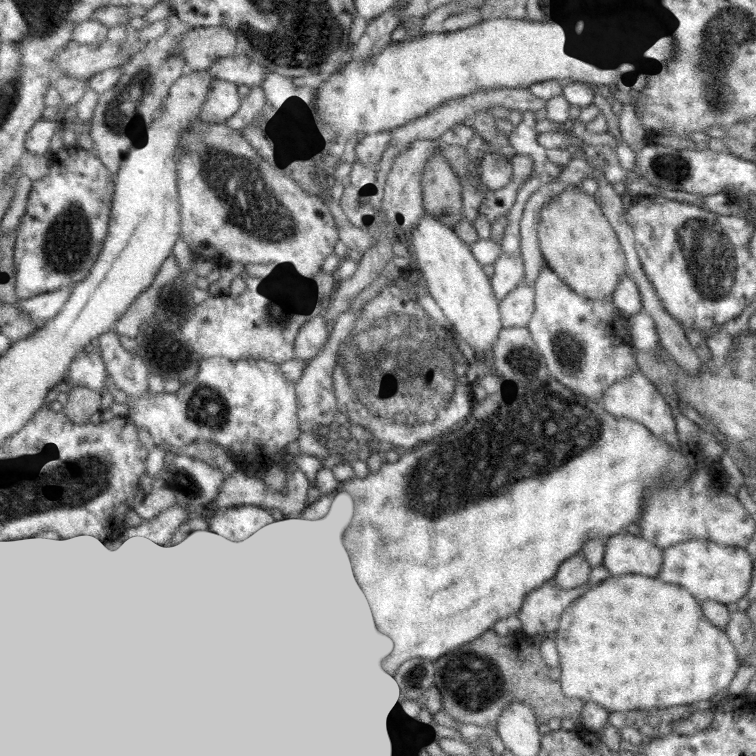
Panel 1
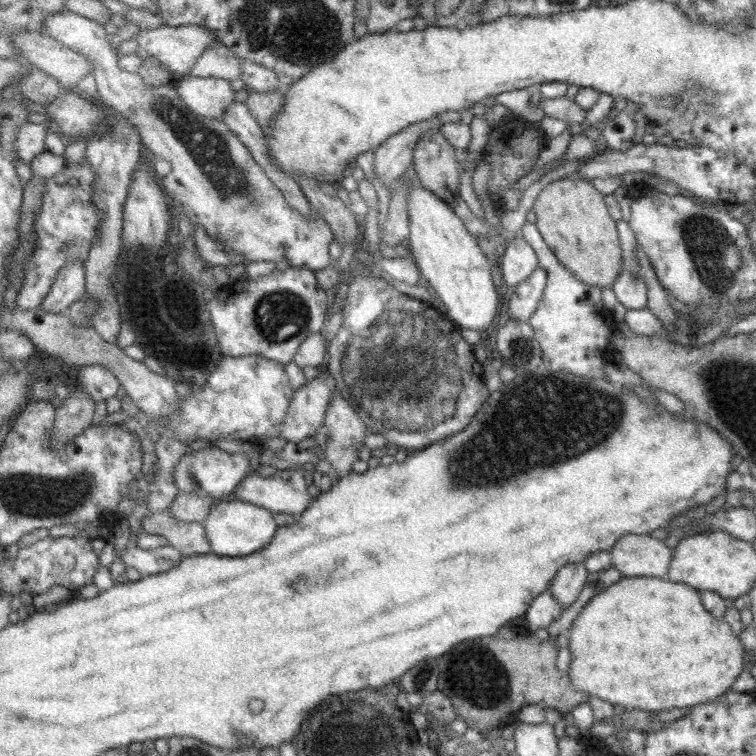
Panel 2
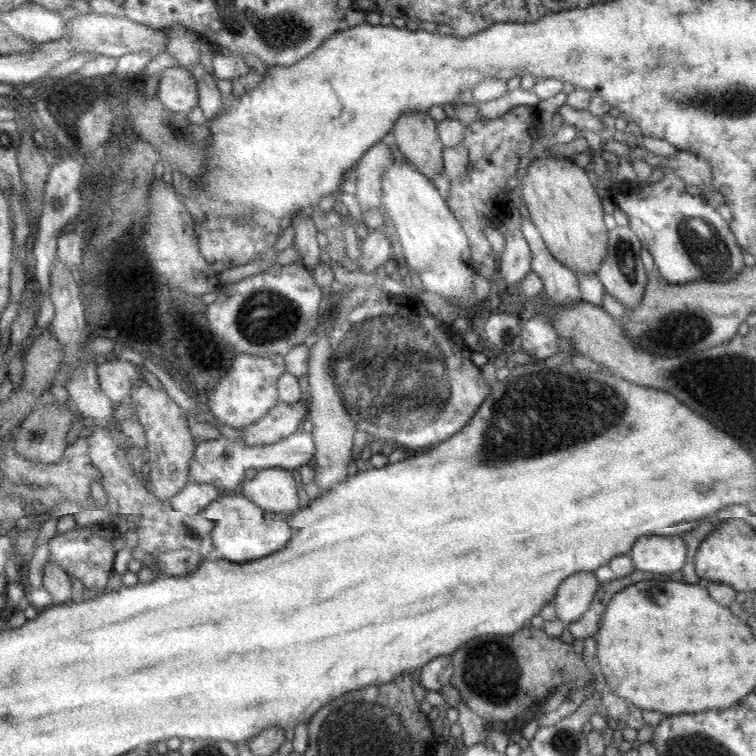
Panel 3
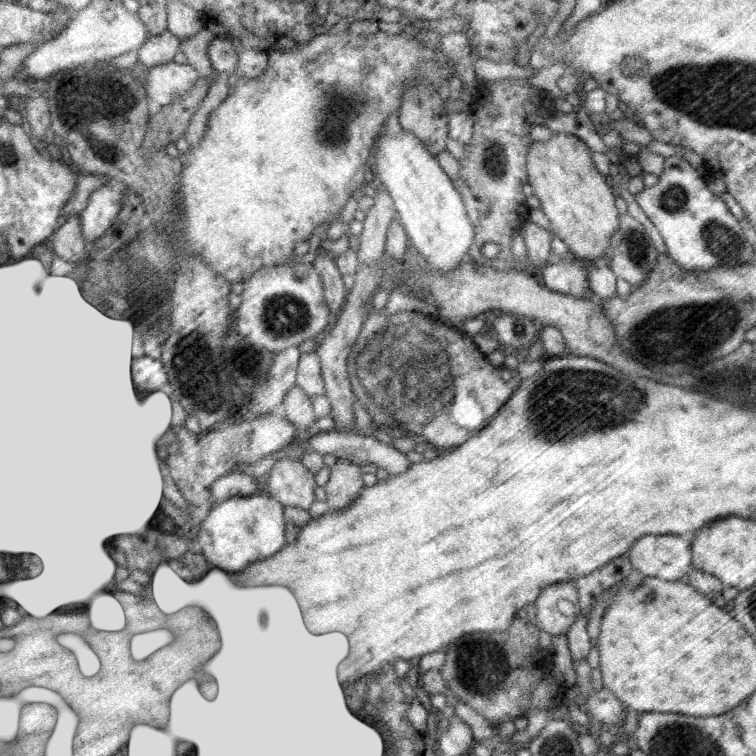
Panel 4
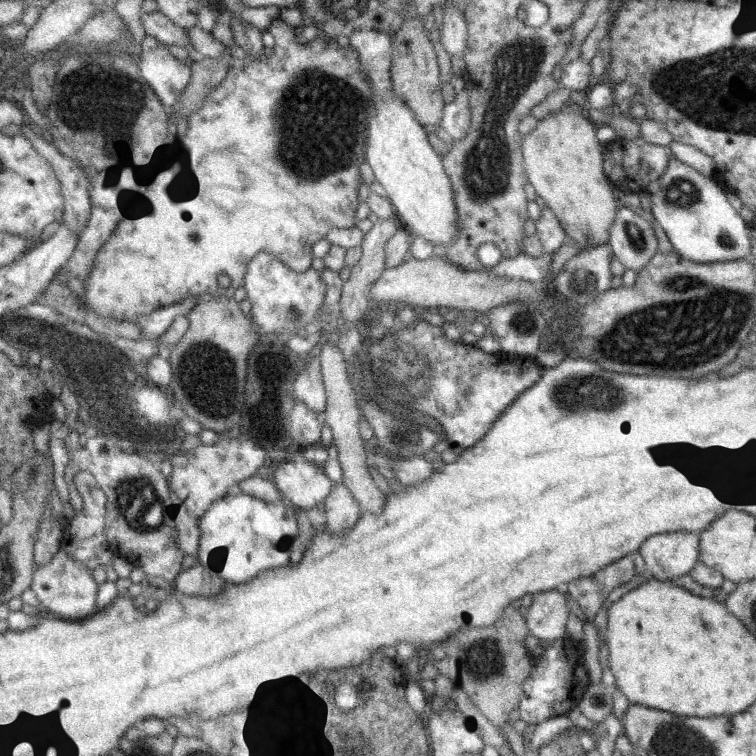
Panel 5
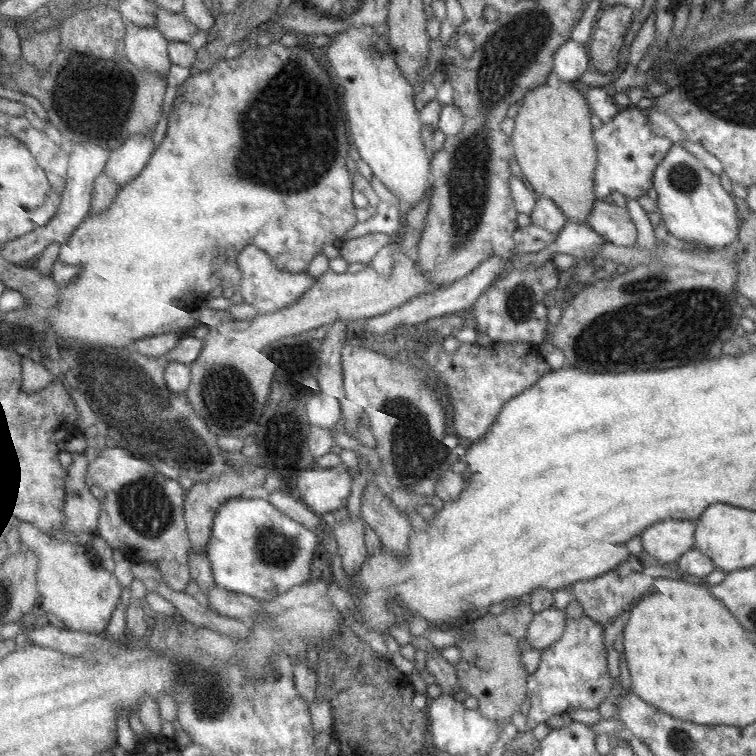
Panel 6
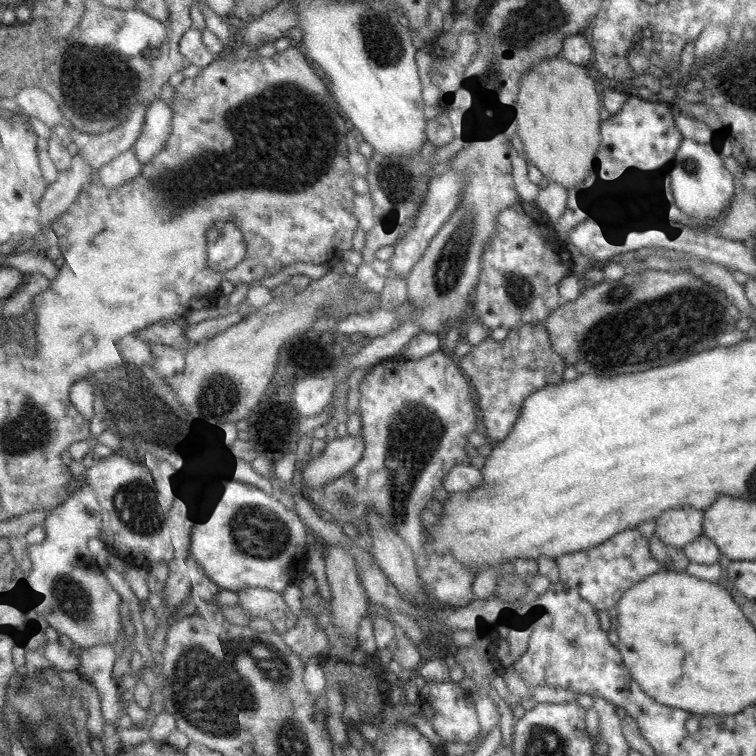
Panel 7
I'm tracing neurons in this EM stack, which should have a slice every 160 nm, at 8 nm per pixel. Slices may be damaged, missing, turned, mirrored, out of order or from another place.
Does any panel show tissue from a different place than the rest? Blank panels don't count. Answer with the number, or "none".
none

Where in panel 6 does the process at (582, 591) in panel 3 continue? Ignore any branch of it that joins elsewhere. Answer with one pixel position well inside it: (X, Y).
(547, 626)

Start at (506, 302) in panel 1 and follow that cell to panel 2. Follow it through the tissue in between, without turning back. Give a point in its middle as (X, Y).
(522, 305)

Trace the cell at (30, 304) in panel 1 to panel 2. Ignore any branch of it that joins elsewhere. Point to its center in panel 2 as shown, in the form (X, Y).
(69, 285)

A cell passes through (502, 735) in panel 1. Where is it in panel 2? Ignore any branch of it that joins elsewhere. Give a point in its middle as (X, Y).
(535, 744)

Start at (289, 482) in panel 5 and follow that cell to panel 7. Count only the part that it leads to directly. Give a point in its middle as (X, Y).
(339, 456)

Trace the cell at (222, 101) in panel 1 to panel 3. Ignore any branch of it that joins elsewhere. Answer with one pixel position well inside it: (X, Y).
(177, 90)

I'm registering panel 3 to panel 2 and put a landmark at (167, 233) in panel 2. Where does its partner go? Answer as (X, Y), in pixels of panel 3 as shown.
(156, 233)

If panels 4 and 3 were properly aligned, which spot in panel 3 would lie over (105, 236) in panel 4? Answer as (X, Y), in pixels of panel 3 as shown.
(94, 236)

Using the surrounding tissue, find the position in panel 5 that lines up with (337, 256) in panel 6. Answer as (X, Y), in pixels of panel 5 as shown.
(346, 262)

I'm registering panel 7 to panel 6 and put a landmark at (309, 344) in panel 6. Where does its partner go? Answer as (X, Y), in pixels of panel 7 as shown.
(314, 339)

